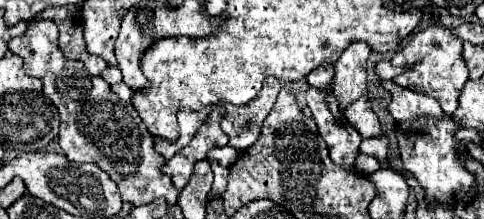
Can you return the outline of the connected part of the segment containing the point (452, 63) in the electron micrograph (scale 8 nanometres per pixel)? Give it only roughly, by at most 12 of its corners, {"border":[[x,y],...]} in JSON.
{"border":[[432,25],[392,57],[394,83],[458,107],[468,81],[462,43]]}

